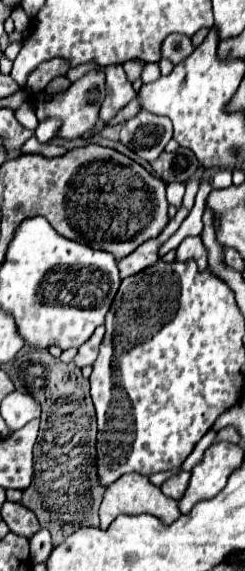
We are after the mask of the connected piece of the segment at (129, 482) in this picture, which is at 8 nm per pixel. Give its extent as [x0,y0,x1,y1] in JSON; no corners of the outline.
[100,474,180,528]

